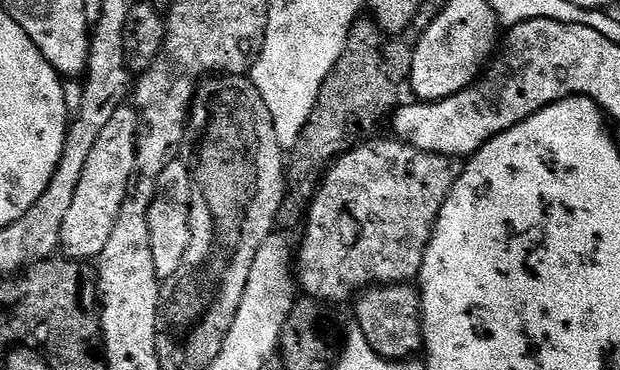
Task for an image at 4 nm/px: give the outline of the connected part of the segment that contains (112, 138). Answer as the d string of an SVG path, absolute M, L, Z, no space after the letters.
M129 105L117 107L108 125L103 125L103 133L99 133L91 149L91 157L87 157L87 165L83 165L83 177L79 177L71 209L67 209L67 217L63 217L60 246L63 251L65 247L64 254L68 258L96 260L107 245L107 237L111 237L111 229L115 229L115 221L129 193L129 181L133 177L137 156L138 134L137 113Z

